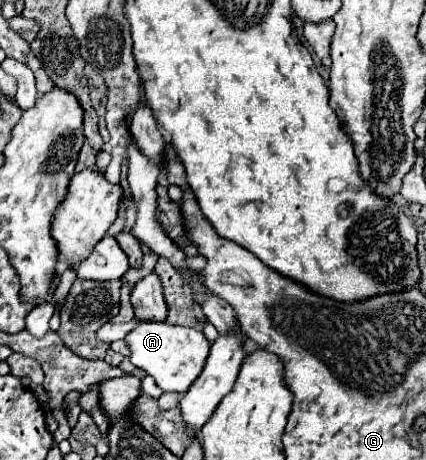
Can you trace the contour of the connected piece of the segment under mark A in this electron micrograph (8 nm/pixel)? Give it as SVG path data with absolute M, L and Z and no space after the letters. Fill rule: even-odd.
M137 322L135 328L125 336L125 342L131 350L131 364L151 374L157 386L163 392L179 392L183 394L191 382L201 374L211 344L197 328L169 324L169 322Z

